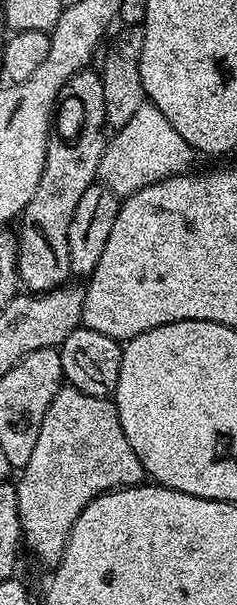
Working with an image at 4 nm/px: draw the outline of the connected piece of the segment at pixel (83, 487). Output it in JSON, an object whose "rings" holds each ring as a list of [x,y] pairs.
{"rings":[[[63,386],[56,398],[52,398],[52,406],[48,406],[48,414],[44,414],[44,422],[40,425],[32,458],[28,466],[21,468],[19,476],[22,477],[16,480],[16,487],[22,538],[25,547],[30,547],[31,554],[40,563],[49,566],[57,565],[61,560],[72,526],[88,502],[100,494],[113,492],[115,488],[131,488],[133,484],[143,483],[147,479],[140,458],[136,458],[136,450],[132,450],[132,446],[128,446],[128,438],[124,438],[113,399],[92,397],[71,386]]]}

